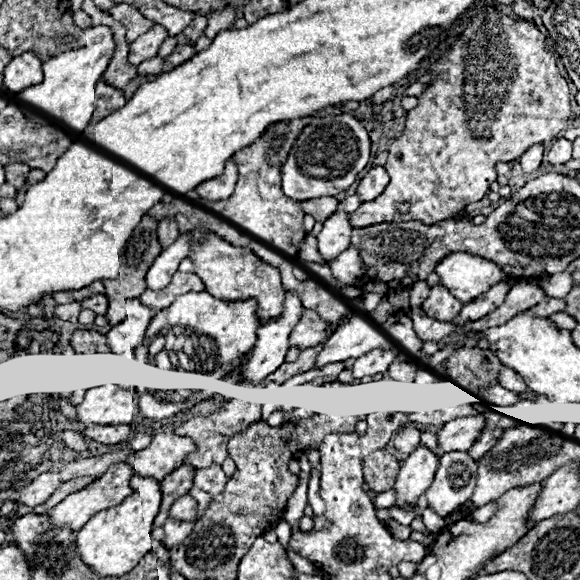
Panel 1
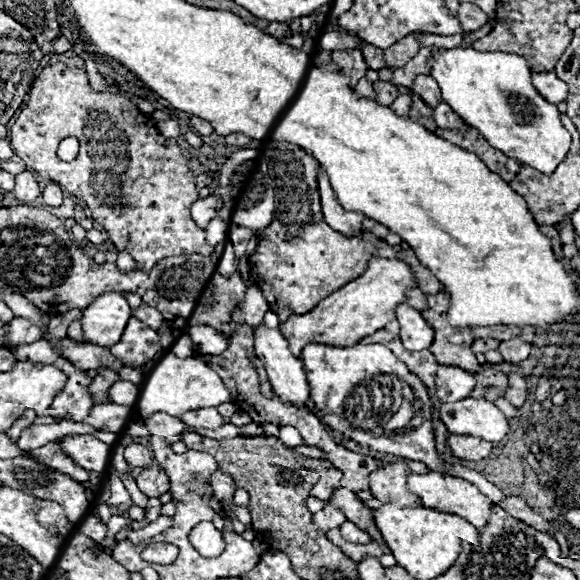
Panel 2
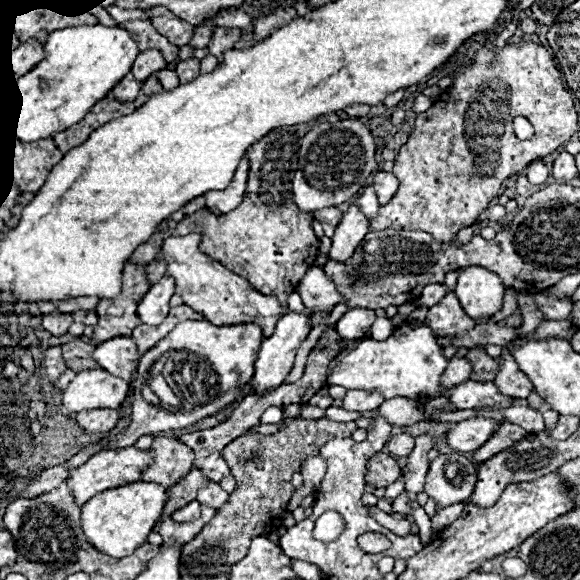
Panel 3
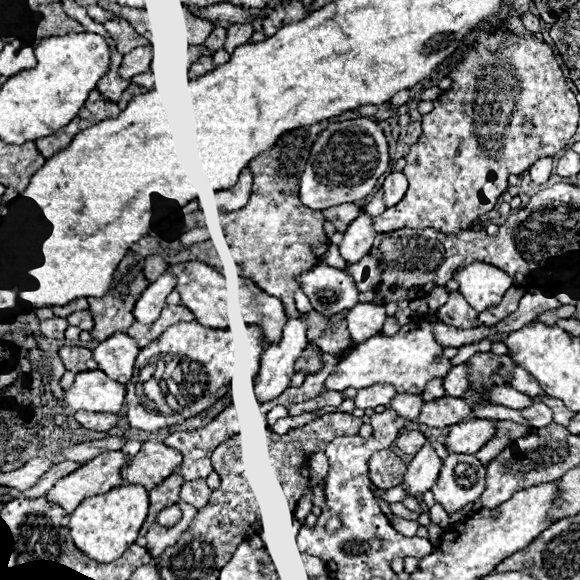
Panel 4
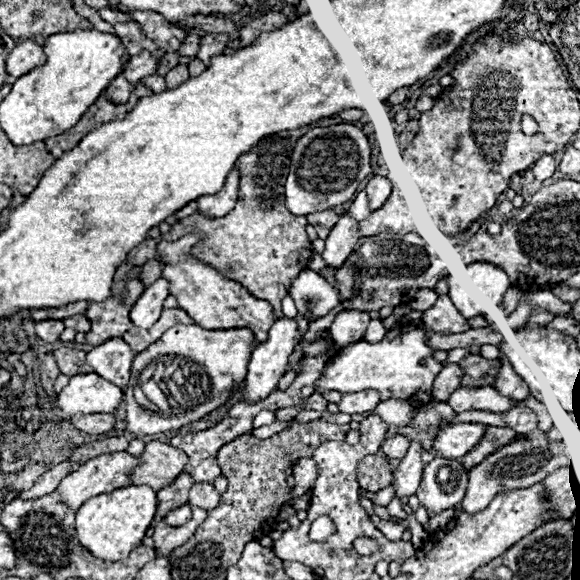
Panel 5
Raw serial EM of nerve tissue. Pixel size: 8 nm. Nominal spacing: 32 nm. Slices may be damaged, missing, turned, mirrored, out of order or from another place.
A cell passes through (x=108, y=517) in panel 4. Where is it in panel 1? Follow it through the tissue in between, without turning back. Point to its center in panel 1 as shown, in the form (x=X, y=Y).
(x=114, y=541)

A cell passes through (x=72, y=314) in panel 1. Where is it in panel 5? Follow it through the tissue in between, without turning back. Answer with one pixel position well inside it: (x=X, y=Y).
(x=49, y=331)

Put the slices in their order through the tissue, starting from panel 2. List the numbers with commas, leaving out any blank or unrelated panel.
2, 3, 5, 4, 1

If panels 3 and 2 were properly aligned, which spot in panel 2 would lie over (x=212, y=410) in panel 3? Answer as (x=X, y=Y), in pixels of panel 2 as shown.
(x=352, y=433)

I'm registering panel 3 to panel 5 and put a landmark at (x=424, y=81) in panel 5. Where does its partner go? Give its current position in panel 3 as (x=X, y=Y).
(x=419, y=84)

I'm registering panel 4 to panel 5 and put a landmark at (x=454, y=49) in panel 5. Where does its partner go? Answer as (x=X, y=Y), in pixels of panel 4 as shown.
(x=455, y=50)

